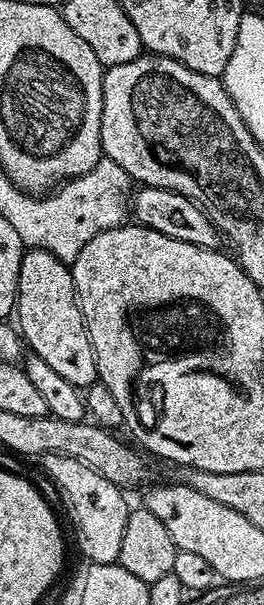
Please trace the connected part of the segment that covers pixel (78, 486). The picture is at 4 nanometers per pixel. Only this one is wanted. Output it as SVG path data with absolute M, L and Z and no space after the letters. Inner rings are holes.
M66 456L44 457L44 475L53 481L59 493L60 503L65 503L73 528L77 531L77 544L89 564L115 564L119 558L119 546L123 543L123 526L131 504L125 501L122 485L113 484L103 474L95 474L91 466L83 466L75 458Z

